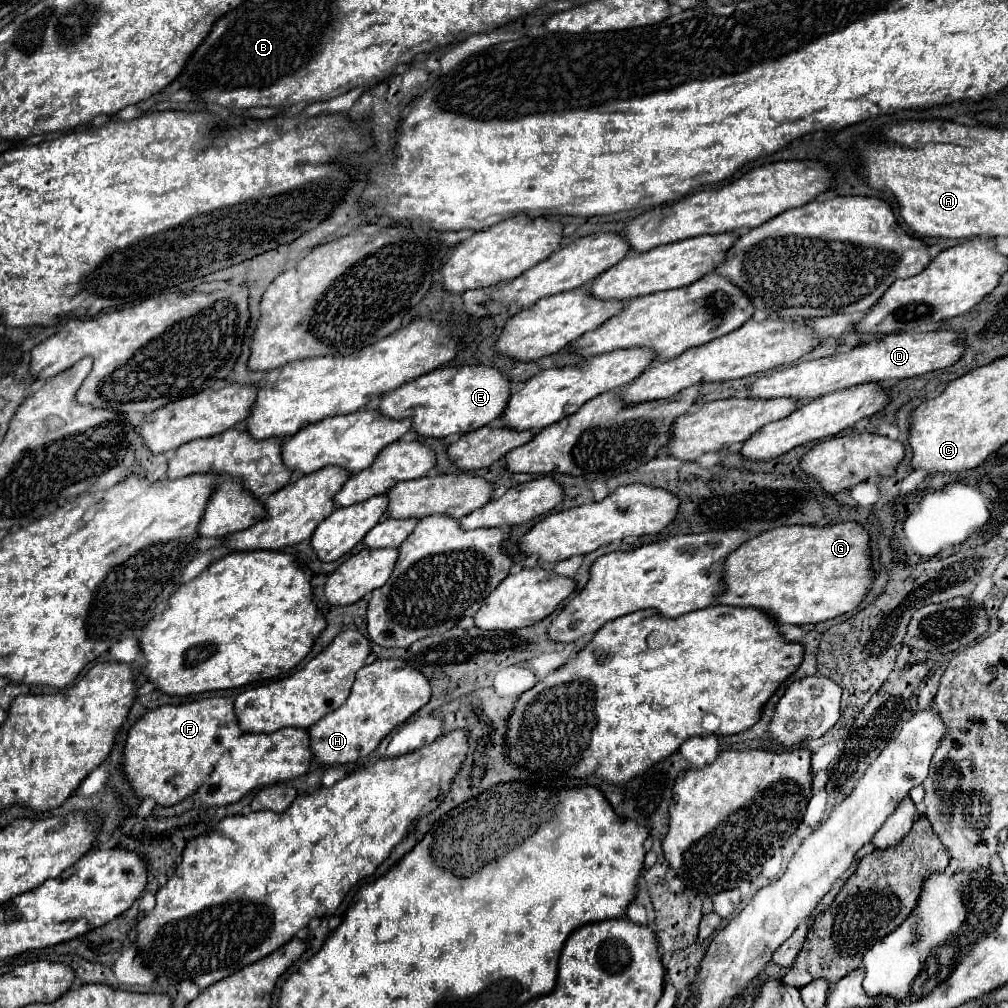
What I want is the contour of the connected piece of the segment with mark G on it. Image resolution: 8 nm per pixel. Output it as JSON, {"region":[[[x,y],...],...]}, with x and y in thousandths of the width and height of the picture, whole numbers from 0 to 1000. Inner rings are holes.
{"region":[[[846,518],[828,522],[775,522],[755,528],[743,538],[727,546],[717,560],[719,585],[709,591],[709,599],[751,603],[761,607],[771,619],[809,619],[830,613],[852,601],[864,581],[862,565],[862,530]]]}

